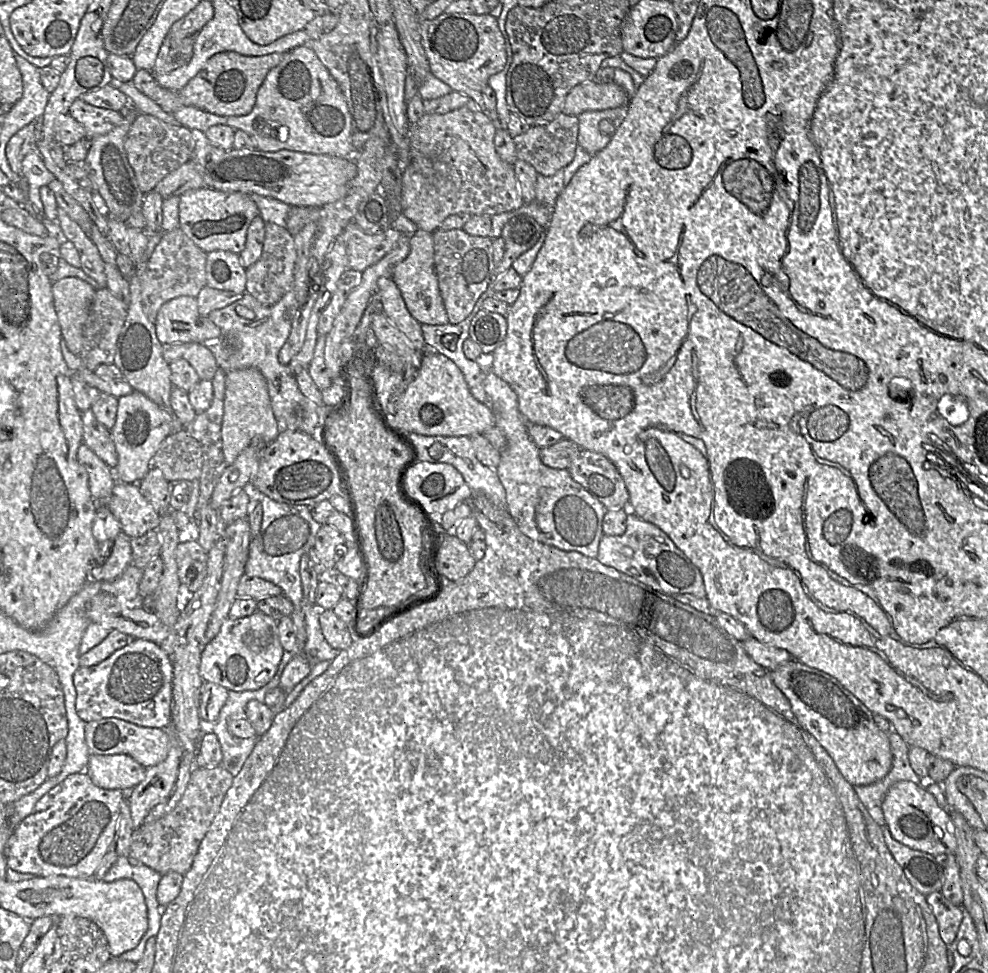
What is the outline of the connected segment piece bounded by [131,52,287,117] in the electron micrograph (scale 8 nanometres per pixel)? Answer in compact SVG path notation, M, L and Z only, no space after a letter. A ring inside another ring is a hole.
M221 52L212 56L196 76L177 91L161 86L152 72L148 70L137 69L131 82L139 91L169 113L185 106L192 106L223 117L245 116L252 111L257 92L268 73L286 56L287 53L244 56L236 52Z

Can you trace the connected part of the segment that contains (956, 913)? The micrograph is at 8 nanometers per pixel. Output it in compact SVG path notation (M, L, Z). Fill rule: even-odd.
M940 892L928 894L926 900L938 922L940 936L949 946L956 939L964 909L948 901Z

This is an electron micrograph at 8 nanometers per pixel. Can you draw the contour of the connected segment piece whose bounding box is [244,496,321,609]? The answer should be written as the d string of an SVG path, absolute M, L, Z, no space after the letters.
M267 496L262 497L260 503L263 511L261 527L251 538L244 574L279 586L282 595L292 602L294 609L300 609L302 585L299 562L301 556L314 547L315 537L321 524L312 518L307 505L278 503Z

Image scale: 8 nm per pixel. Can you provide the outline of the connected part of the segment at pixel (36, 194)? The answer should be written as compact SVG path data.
M37 151L31 152L24 157L22 168L29 184L28 198L39 214L45 216L43 203L40 198L40 188L47 186L55 179L55 176L47 169L40 153Z

